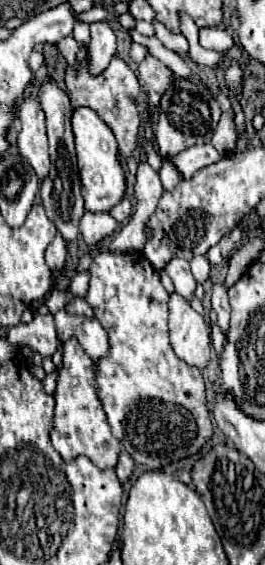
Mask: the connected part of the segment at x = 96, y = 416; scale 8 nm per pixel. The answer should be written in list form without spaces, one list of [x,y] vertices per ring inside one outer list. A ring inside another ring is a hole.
[[[71,338],[69,342],[63,344],[63,368],[59,372],[57,390],[55,390],[57,404],[55,404],[51,442],[63,460],[73,460],[73,458],[85,454],[99,468],[115,468],[121,444],[111,434],[107,416],[97,398],[93,380],[95,380],[93,360],[85,354],[85,350],[81,350],[79,342],[75,338]]]

